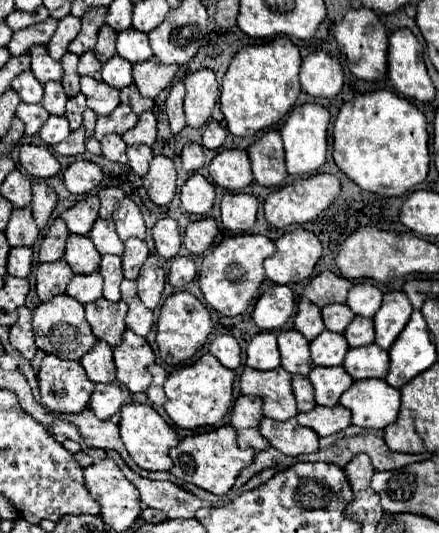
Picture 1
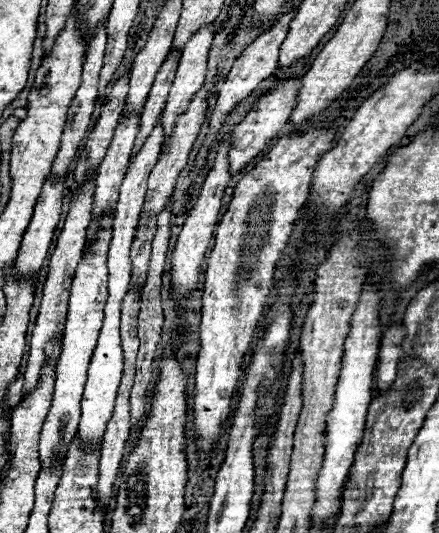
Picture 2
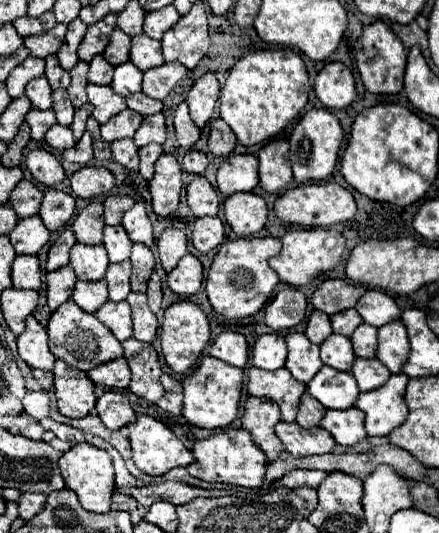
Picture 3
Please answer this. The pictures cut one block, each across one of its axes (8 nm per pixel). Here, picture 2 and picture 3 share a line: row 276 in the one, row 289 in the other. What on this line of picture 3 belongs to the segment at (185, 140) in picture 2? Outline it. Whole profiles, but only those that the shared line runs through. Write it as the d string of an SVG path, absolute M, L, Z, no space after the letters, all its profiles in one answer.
M134 244L132 254L130 254L130 262L132 262L132 278L130 278L132 290L146 292L146 284L150 280L152 270L154 270L152 250L144 244Z

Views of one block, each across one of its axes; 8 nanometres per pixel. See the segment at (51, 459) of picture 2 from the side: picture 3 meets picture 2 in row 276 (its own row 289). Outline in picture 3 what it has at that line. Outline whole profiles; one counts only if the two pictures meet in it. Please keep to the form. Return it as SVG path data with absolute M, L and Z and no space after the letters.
M78 280L72 300L84 310L84 312L96 312L106 300L108 300L108 288L106 280L96 280L96 282L84 282Z

